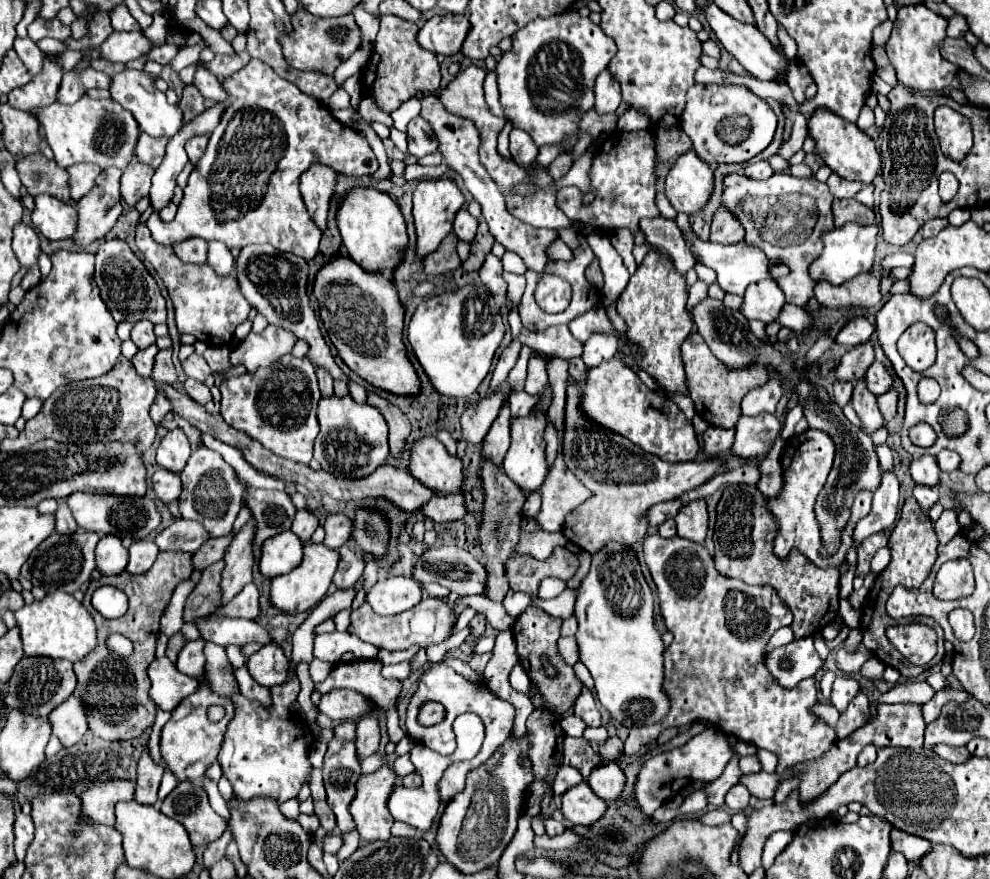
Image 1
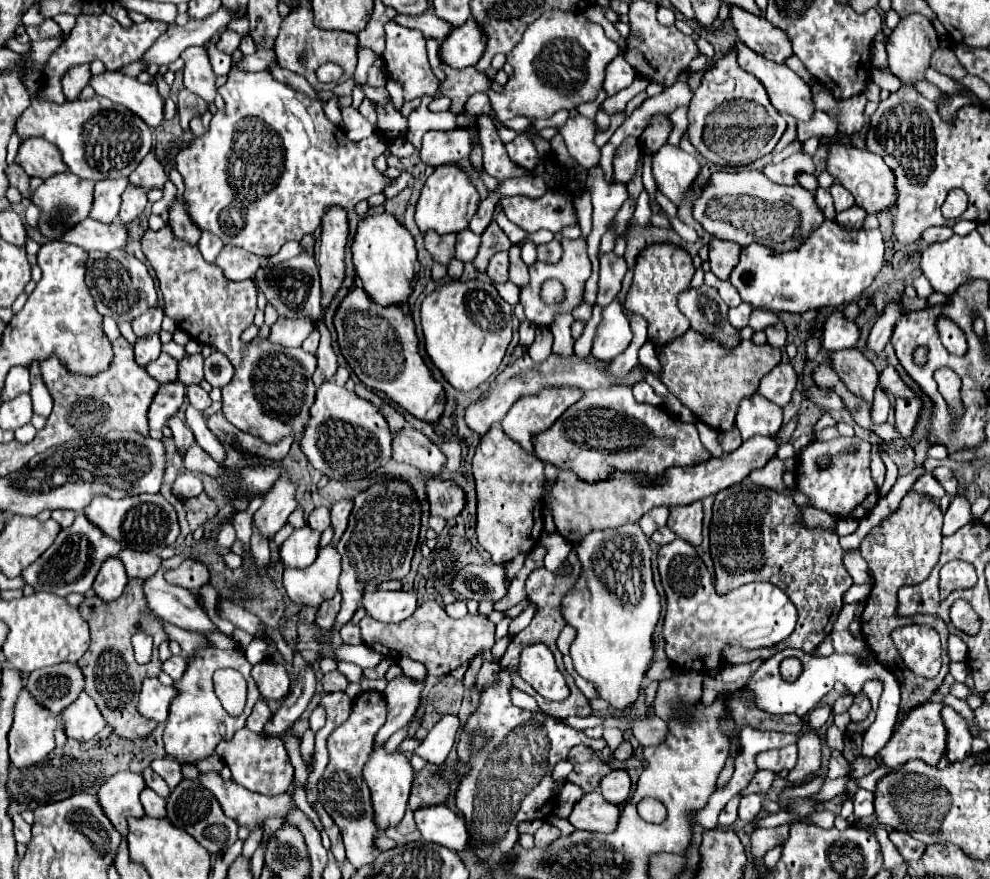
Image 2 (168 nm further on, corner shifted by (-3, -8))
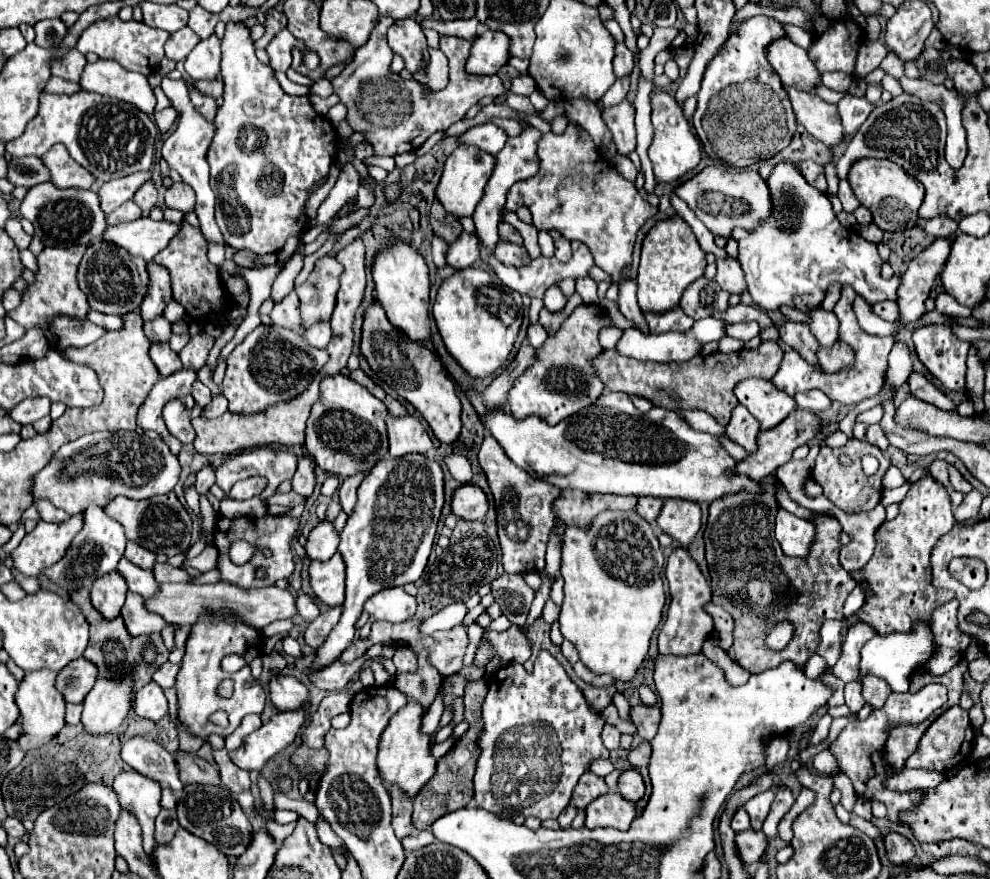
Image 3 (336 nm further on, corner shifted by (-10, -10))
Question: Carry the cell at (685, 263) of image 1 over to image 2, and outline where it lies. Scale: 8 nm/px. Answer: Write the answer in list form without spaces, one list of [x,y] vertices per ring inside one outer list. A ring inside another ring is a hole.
[[[643,190],[641,196],[639,196],[639,200],[637,200],[637,208],[635,208],[635,212],[633,212],[633,220],[635,220],[641,228],[647,228],[647,226],[651,226],[651,216],[653,216],[653,212],[651,212],[651,206],[649,206],[649,196],[647,196],[647,192]]]

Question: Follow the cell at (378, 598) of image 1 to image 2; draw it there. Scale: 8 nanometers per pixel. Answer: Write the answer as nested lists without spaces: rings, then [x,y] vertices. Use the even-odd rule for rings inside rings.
[[[367,592],[363,596],[363,606],[379,622],[401,622],[417,610],[415,592]]]

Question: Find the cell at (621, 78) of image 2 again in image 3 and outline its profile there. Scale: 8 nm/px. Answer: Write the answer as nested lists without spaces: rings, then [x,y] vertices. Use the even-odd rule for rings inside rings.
[[[616,42],[616,56],[614,56],[614,74],[620,78],[624,74],[630,74],[634,68],[634,58],[630,54],[630,50],[622,44]]]

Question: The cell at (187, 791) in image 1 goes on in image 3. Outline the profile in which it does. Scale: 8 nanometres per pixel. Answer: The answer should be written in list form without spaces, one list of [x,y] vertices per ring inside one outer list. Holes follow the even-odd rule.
[[[202,784],[184,786],[184,796],[178,802],[176,812],[178,812],[178,822],[182,828],[186,828],[194,836],[200,836],[206,842],[214,844],[226,856],[238,858],[242,852],[246,852],[246,848],[250,844],[252,824],[246,818],[246,814],[242,812],[240,804],[234,800],[234,796],[230,800],[230,792],[224,790],[222,786],[210,786],[210,784],[208,786],[202,786]]]

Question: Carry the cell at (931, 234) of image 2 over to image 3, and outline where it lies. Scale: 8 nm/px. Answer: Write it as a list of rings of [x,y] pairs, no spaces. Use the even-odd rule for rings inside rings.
[[[936,216],[924,224],[924,230],[932,236],[952,236],[958,230],[958,224],[948,216]]]

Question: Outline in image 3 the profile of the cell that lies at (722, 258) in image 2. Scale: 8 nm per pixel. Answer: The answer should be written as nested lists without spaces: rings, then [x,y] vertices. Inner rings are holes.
[[[728,256],[726,260],[716,260],[716,264],[718,264],[716,282],[720,284],[720,288],[726,290],[728,294],[742,294],[746,290],[746,280],[738,260]]]

